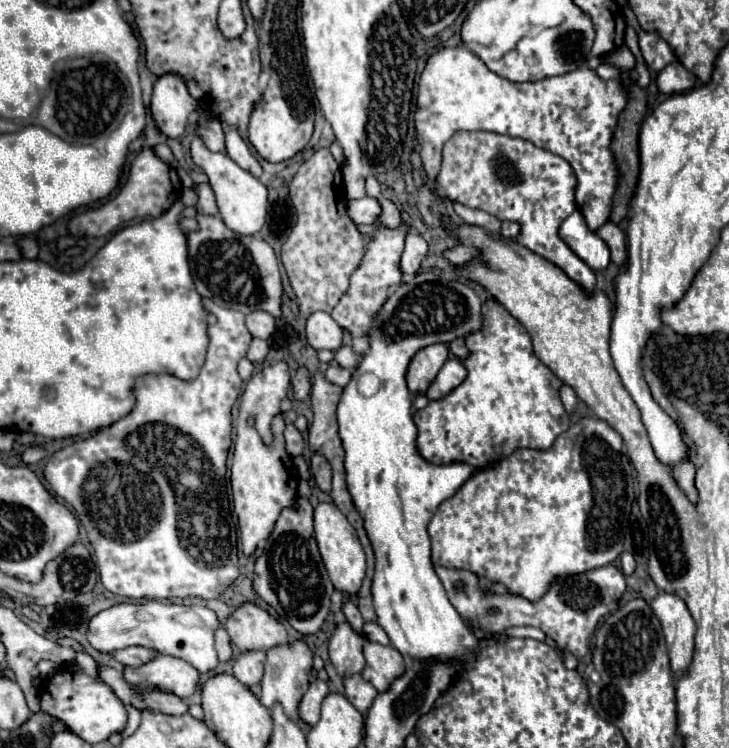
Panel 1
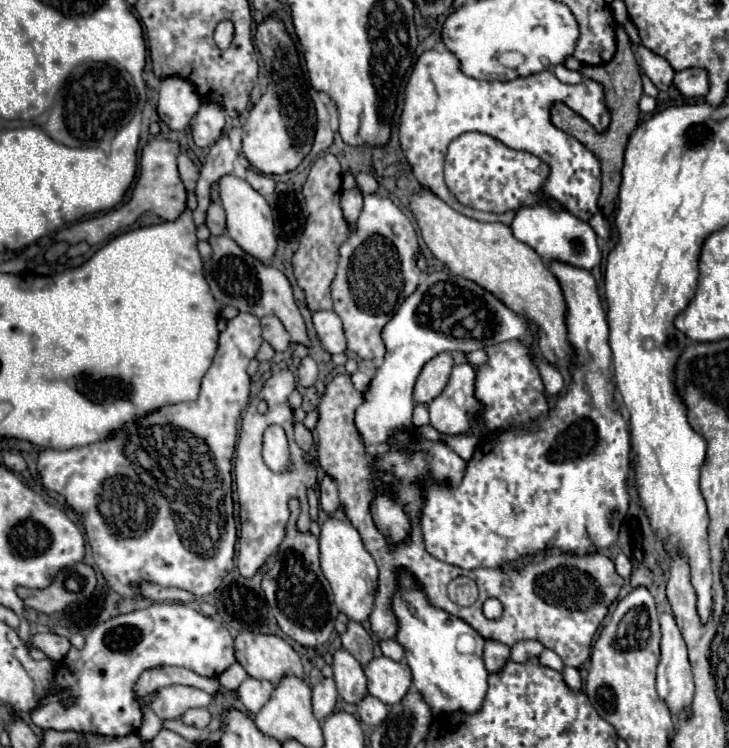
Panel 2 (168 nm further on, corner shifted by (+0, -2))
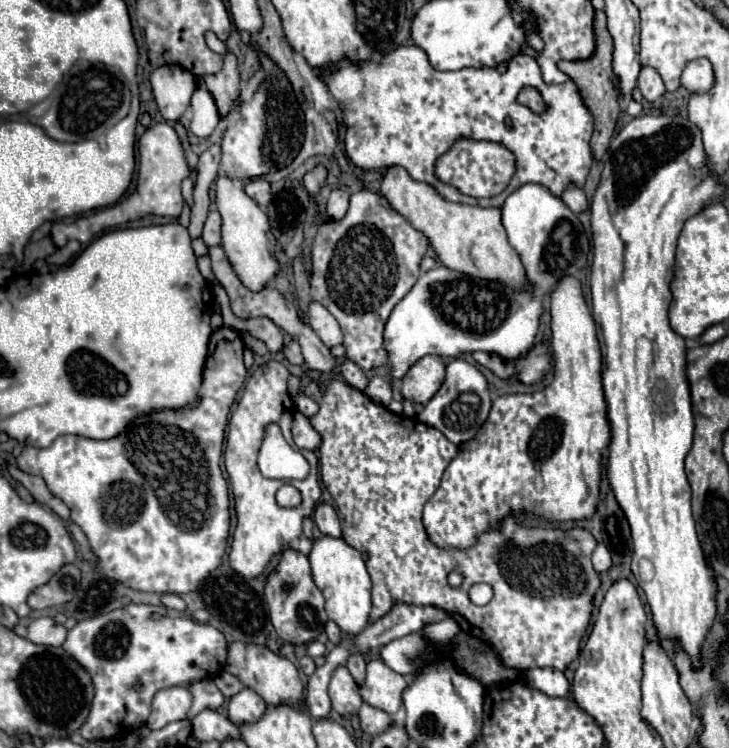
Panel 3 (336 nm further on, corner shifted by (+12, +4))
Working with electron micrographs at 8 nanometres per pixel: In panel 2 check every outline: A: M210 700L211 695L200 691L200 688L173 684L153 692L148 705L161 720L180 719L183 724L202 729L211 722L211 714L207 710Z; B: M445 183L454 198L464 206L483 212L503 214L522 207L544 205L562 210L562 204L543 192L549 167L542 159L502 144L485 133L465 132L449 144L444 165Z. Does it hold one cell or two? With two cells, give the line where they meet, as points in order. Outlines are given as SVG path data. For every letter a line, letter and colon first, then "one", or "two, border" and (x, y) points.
A: two, border (206, 708), (190, 707), (178, 718)
B: one

